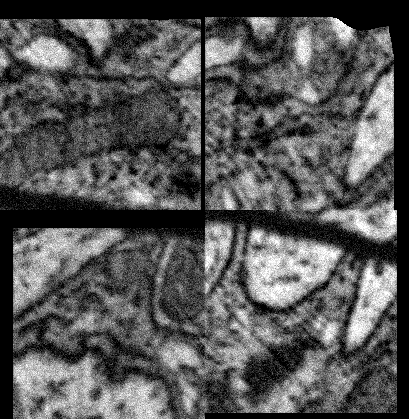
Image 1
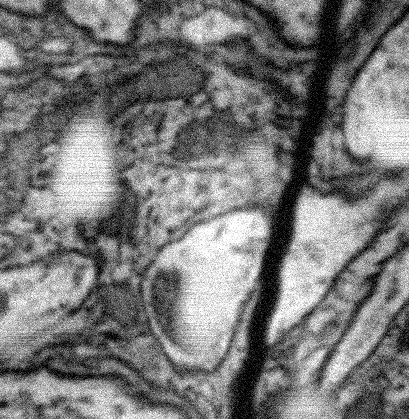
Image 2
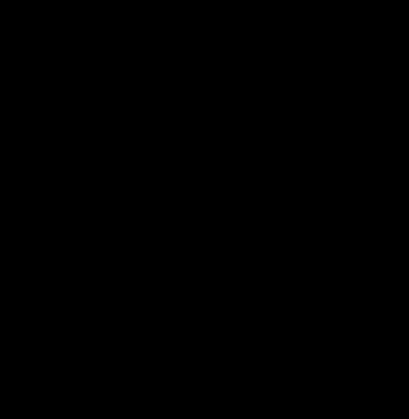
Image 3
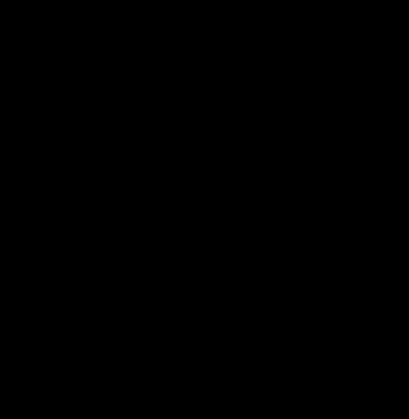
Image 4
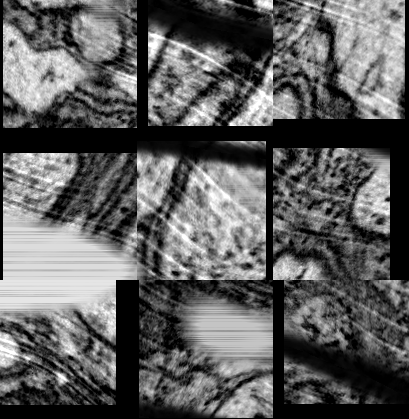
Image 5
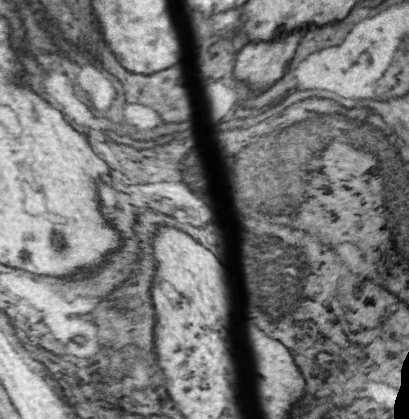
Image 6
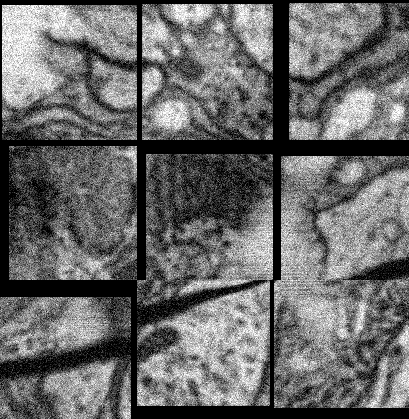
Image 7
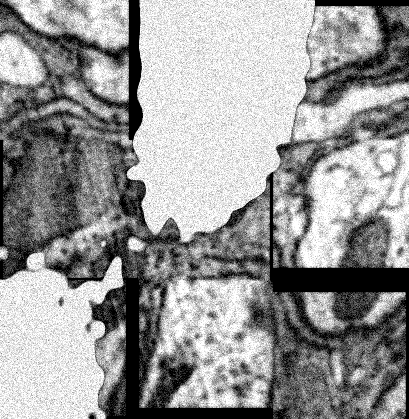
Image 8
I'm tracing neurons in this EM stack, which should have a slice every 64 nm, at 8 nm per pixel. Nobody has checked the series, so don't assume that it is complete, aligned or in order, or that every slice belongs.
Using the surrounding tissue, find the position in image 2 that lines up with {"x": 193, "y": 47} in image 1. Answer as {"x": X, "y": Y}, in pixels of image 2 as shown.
{"x": 214, "y": 6}

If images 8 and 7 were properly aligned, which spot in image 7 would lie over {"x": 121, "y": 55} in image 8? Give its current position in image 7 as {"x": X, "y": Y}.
{"x": 147, "y": 78}

